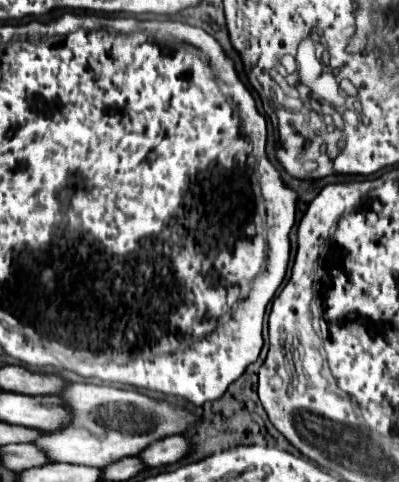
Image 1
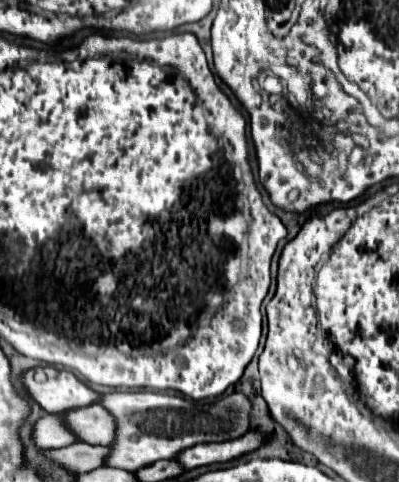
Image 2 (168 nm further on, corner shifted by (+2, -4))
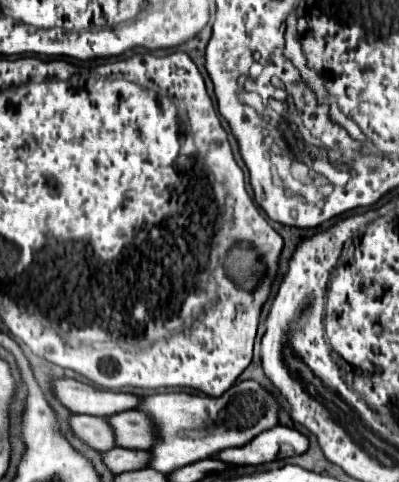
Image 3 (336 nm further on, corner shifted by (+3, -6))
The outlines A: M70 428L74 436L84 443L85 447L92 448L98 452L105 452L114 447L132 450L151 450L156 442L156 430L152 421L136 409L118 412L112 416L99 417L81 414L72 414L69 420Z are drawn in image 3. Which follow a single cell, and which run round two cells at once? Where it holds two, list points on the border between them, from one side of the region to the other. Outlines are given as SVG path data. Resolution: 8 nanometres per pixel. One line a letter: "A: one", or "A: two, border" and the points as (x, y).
A: two, border (106, 418), (106, 422), (114, 435), (115, 446)

